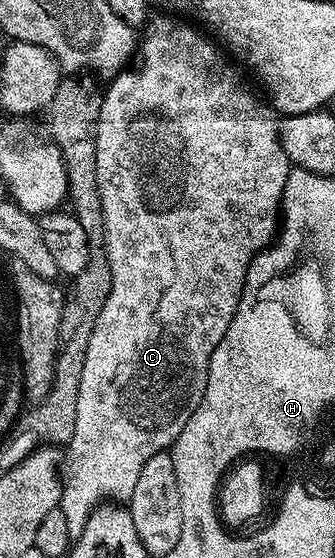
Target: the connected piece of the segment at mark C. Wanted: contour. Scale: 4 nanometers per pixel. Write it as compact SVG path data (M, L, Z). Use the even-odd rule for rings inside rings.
M153 17L151 19L150 25L147 27L147 30L149 29L148 35L146 35L145 38L143 35L142 41L139 43L138 62L140 58L140 67L138 67L137 70L132 70L133 68L125 69L123 72L115 75L115 77L107 83L106 89L103 91L104 99L102 100L102 108L100 109L100 115L98 116L98 128L96 129L98 188L100 189L100 195L102 196L102 212L104 213L104 219L106 220L106 246L108 247L108 259L110 260L110 276L112 277L112 283L110 284L110 296L106 296L106 304L102 304L102 316L98 316L98 320L94 324L94 332L90 336L90 344L86 348L86 364L82 364L82 384L80 385L80 391L78 392L78 420L74 424L74 436L66 444L66 473L62 478L62 489L60 491L60 504L58 508L62 512L62 516L66 516L66 524L69 525L70 536L74 540L82 536L82 532L90 520L90 516L94 513L97 506L103 506L105 504L124 504L127 503L128 499L134 496L134 484L138 484L138 475L142 472L142 467L146 464L146 460L150 460L150 456L154 456L155 454L165 453L165 451L171 447L172 443L176 441L176 437L180 435L182 428L186 428L190 416L194 416L194 412L198 408L198 404L206 392L208 369L210 368L210 356L214 356L214 348L218 348L222 336L226 336L226 328L230 328L230 320L234 320L234 312L238 308L240 297L244 295L244 287L248 285L248 269L250 268L250 264L256 259L258 254L273 245L274 239L278 234L278 227L282 222L282 203L284 200L284 189L286 188L290 163L286 156L286 152L280 143L280 122L278 121L277 111L273 109L267 101L264 101L265 103L259 102L259 100L252 95L252 90L246 83L244 83L243 76L235 70L237 67L225 57L222 53L221 47L217 45L207 33L201 32L195 25L192 25L193 27L183 26L182 23L175 22L175 20L180 21L175 17L160 17L164 18Z

